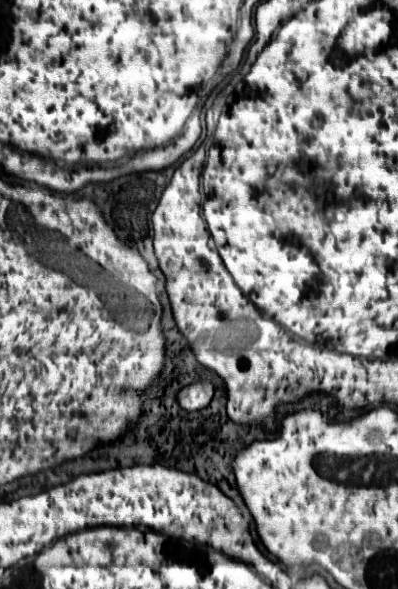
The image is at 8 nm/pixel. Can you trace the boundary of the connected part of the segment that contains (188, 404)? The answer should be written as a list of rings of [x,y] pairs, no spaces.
[[[200,381],[200,383],[192,383],[180,389],[176,395],[176,401],[184,411],[192,413],[192,411],[204,409],[210,403],[212,395],[214,395],[214,385],[208,381]]]

